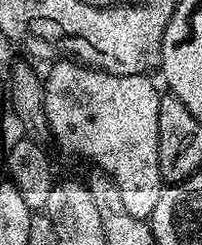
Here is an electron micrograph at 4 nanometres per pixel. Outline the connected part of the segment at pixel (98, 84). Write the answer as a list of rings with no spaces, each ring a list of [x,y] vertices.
[[[71,58],[57,59],[49,68],[52,69],[49,70],[48,80],[46,76],[46,83],[44,84],[44,117],[48,120],[48,131],[51,139],[53,141],[56,139],[66,151],[73,152],[74,155],[81,156],[84,160],[89,160],[92,166],[107,174],[116,183],[122,194],[122,203],[126,206],[126,210],[130,214],[134,214],[134,218],[148,220],[154,206],[158,206],[158,198],[166,187],[158,170],[158,102],[161,93],[156,92],[156,88],[151,84],[151,79],[148,76],[112,76],[108,72],[100,71],[99,68],[87,67]]]

